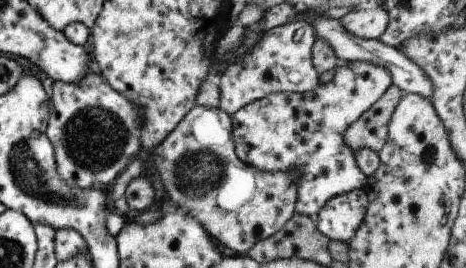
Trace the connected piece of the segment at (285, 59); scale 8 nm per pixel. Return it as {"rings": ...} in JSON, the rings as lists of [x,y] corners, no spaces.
{"rings":[[[296,20],[264,32],[264,35],[244,53],[244,57],[228,64],[217,77],[222,99],[219,109],[235,115],[242,107],[273,92],[308,92],[320,86],[320,76],[312,65],[311,56],[317,41],[312,23]]]}

